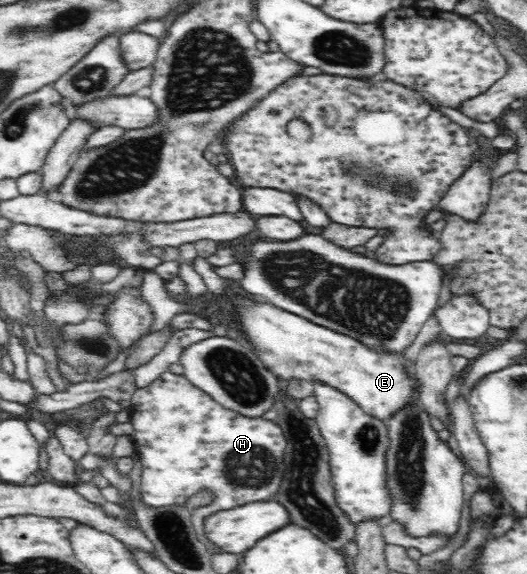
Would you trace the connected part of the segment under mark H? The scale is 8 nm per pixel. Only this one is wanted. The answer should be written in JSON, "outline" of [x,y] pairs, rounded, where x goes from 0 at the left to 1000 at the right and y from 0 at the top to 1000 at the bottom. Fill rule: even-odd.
{"outline":[[[311,648],[285,671],[260,676],[249,693],[250,775],[262,786],[269,807],[268,868],[273,882],[306,885],[315,880],[345,880],[353,869],[376,855],[402,855],[414,869],[406,869],[402,883],[372,887],[362,897],[374,936],[402,965],[423,963],[387,934],[387,909],[400,895],[435,889],[465,876],[501,873],[516,868],[529,854],[539,828],[539,787],[543,763],[535,744],[524,732],[474,728],[436,716],[410,702],[398,688],[364,671],[349,652]]]}

